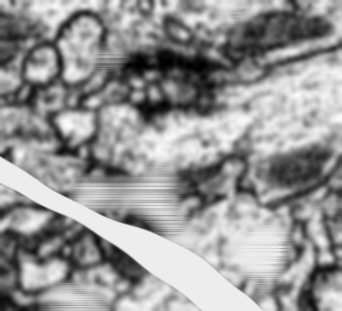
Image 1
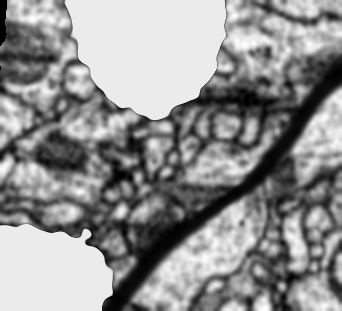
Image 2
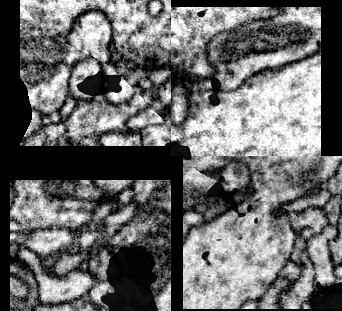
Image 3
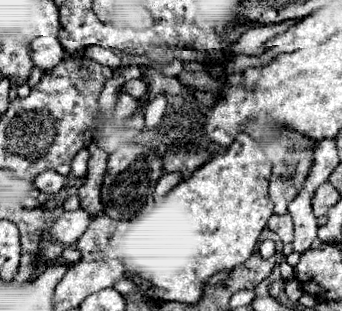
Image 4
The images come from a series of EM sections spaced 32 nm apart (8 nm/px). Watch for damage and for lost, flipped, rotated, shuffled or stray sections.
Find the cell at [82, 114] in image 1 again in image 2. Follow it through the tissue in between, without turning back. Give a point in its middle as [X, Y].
[125, 162]

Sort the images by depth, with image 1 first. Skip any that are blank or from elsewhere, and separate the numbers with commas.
1, 3, 2, 4

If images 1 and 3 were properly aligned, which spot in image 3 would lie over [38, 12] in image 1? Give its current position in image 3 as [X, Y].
[51, 7]

